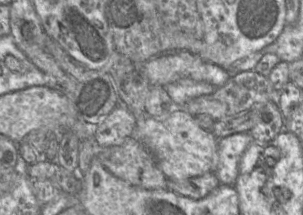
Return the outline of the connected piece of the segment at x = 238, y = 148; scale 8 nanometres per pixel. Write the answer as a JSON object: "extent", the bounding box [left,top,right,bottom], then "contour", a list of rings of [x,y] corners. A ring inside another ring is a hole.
{"extent":[213,132,252,185],"contour":[[[249,132],[235,133],[218,139],[218,163],[213,173],[220,184],[235,185],[241,157],[252,141]]]}

